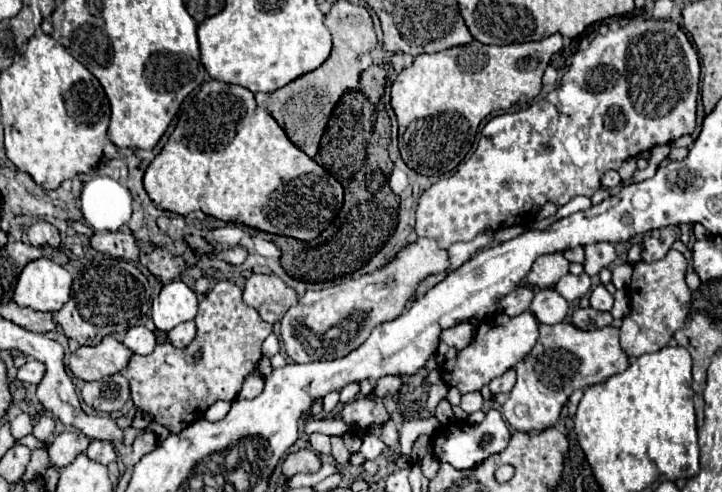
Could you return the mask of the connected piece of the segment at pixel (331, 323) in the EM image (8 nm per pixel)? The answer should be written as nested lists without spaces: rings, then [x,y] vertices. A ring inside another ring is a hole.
[[[418,238],[396,252],[386,266],[376,268],[358,280],[346,280],[318,292],[308,290],[280,320],[280,334],[286,354],[298,364],[342,358],[344,354],[356,350],[364,338],[368,338],[368,330],[372,330],[372,326],[378,326],[384,322],[384,318],[400,316],[412,302],[422,280],[426,280],[430,274],[444,272],[448,266],[448,250],[438,248],[432,238]]]

